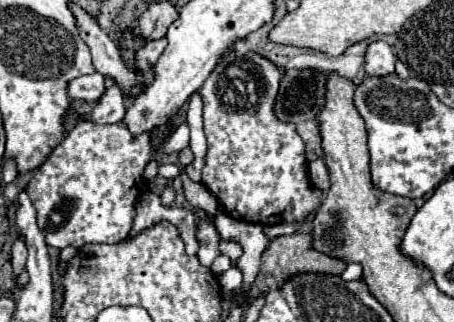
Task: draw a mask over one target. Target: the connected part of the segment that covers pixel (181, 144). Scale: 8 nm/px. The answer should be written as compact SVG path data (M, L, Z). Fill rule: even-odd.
M180 124L174 130L174 134L168 138L168 142L164 146L164 152L168 152L168 154L170 152L180 152L188 146L188 142L190 142L190 128L188 128L188 124Z

